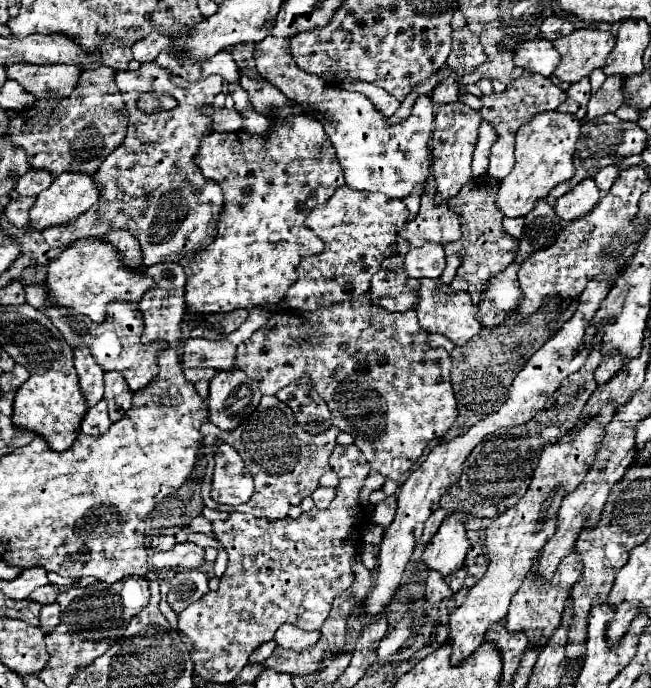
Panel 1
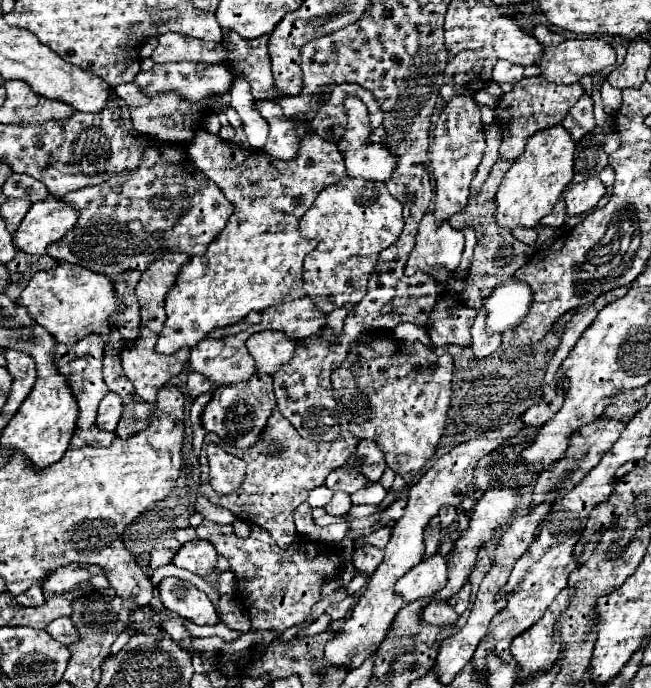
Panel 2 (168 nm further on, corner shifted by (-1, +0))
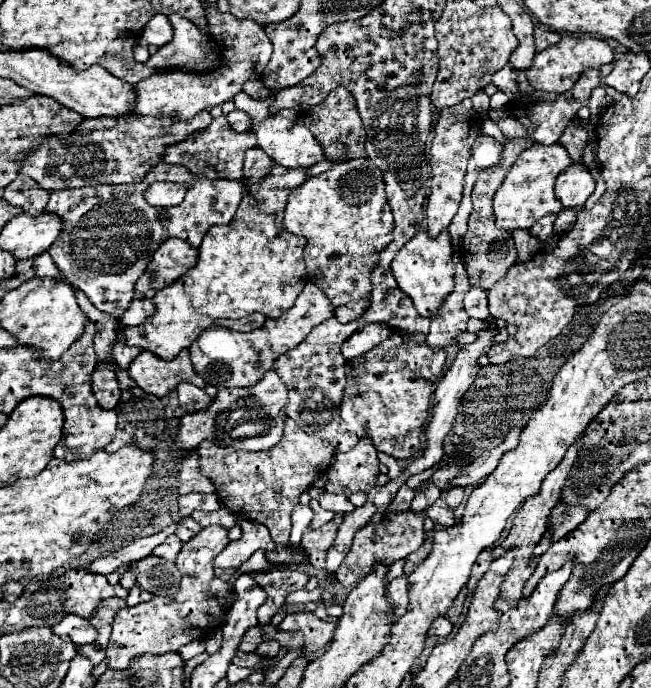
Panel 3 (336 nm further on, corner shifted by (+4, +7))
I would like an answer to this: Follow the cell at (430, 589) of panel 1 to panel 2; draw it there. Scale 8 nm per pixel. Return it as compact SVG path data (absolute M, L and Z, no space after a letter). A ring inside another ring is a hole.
M430 601L424 607L422 619L432 623L432 625L440 625L442 627L442 625L456 623L458 621L458 613L454 611L454 607L448 601Z

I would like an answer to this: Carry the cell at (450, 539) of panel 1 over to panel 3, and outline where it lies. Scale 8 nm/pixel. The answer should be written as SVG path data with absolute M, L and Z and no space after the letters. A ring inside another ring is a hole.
M407 576L395 578L387 586L387 600L391 602L393 618L399 620L405 614L405 608L407 608Z

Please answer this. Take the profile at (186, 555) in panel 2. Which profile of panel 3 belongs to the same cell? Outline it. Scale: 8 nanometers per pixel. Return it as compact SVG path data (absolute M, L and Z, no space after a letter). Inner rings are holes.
M207 526L193 540L183 544L175 564L181 572L181 590L174 595L155 596L148 602L133 608L123 608L113 620L113 634L107 644L107 668L127 670L131 660L143 654L167 654L179 652L181 646L205 640L209 632L223 626L223 616L235 602L233 586L213 574L213 558L229 544L229 530L223 526ZM187 630L199 630L195 634L181 634Z

